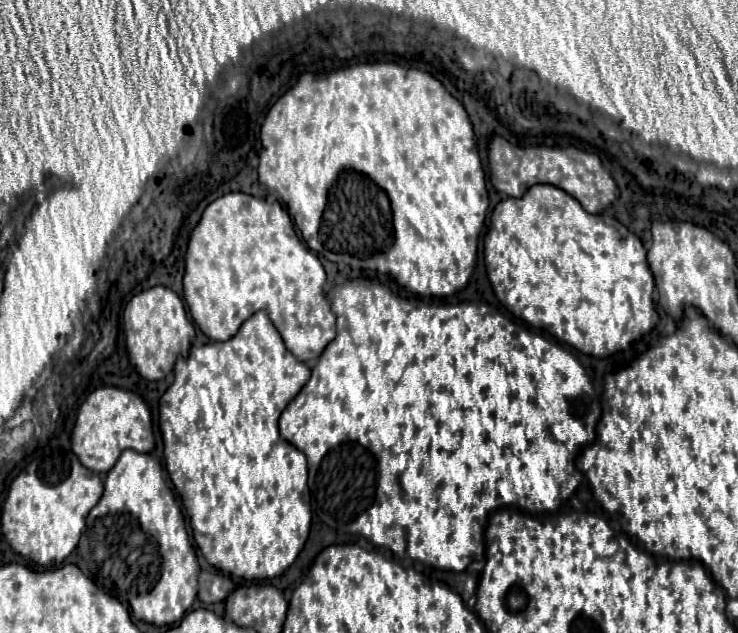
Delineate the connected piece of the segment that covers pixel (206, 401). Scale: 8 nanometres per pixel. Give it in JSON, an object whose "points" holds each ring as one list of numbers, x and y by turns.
{"points":[[258,311,254,313,248,321,244,321,244,325,240,327,240,331,224,343,208,343,212,347,192,347,188,359,178,359,176,367,174,367,174,383,172,387,162,395,160,399,160,431,162,431,162,439,164,439,164,461,166,461,166,469,168,475,176,487,176,491,182,497,186,515,190,517,190,525,194,531,194,539,198,535,198,549,202,551,204,559,216,567,218,571,222,569,224,573,228,573,230,577,238,577,244,581,264,581,264,579,274,579,284,575,284,571,296,561,296,557,300,555,308,533,310,533,310,521,312,521,312,511,310,511,310,493,308,493,308,469,306,469,306,457,304,453,300,453,296,447,292,445,278,445,280,437,278,437,278,419,280,413,288,407,288,403,292,401,292,397,296,397,296,393,300,393,300,389,308,383,310,377,310,367,306,363,300,363,284,345,280,333,276,331,276,327,272,325,270,317,266,311]]}

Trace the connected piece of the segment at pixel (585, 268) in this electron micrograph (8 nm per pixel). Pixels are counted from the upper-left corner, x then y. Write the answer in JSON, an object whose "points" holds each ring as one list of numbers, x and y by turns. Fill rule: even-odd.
{"points":[[534,185,520,199,510,197,510,199,504,199,496,205,496,209,492,213,490,231,484,237,484,257,486,257,486,267,488,267,488,279,494,287,496,297,516,319,520,319,522,323,526,323,530,327,544,329,546,333,550,333,558,341,568,343,568,345,572,345,574,349,578,349,586,355,604,359,604,357,610,357,614,353,628,351,628,349,632,349,632,345,636,341,640,341,646,333,654,331,654,327,658,325,660,317,658,317,658,311,654,307,654,277,648,269,646,249,644,249,642,241,634,233,630,233,622,223,618,223,614,217,610,217,606,213,602,213,602,215,586,213,574,197,570,197,566,191,562,191,554,185]]}

